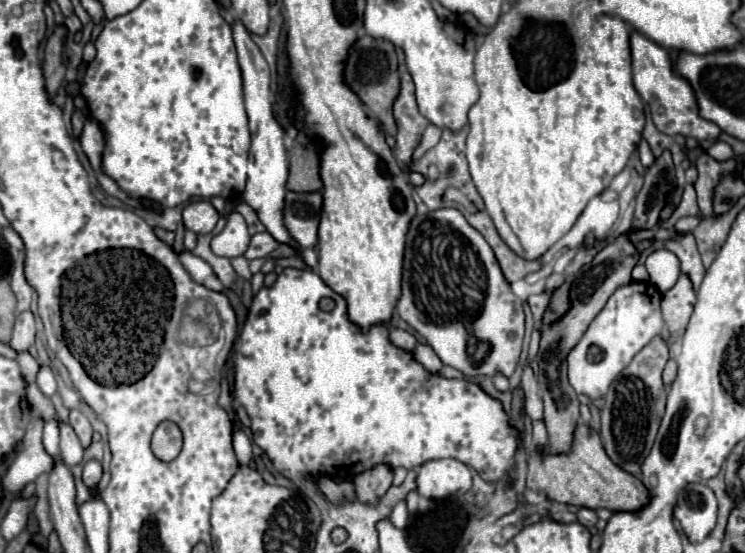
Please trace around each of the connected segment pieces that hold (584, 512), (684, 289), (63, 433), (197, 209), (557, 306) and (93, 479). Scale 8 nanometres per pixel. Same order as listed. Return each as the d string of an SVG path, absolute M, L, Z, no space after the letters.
M584 507L578 511L578 523L580 523L580 525L586 525L588 529L592 529L592 527L596 525L596 521L598 521L596 511L592 511L592 509L584 509Z
M680 273L676 285L662 293L662 317L668 329L668 343L674 343L686 329L696 303L696 291L686 273Z
M60 423L60 457L68 467L74 467L78 463L82 463L82 455L84 449L74 433L74 429L70 429L70 425Z
M194 201L184 209L184 225L186 225L186 229L190 229L190 231L194 231L198 235L212 233L218 219L220 219L220 215L212 207L210 201Z
M566 283L560 289L554 291L550 307L544 313L544 325L552 325L554 321L560 321L570 311L570 297L568 297L568 293L570 293L570 285L566 285Z
M88 461L84 465L84 475L82 475L86 487L90 487L90 489L96 487L98 481L100 481L100 477L102 477L102 465L98 461Z

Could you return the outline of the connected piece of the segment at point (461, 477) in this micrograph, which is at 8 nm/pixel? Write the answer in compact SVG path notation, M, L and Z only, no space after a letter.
M456 459L426 461L418 467L418 493L428 499L446 499L456 493L466 493L472 487L470 469Z

